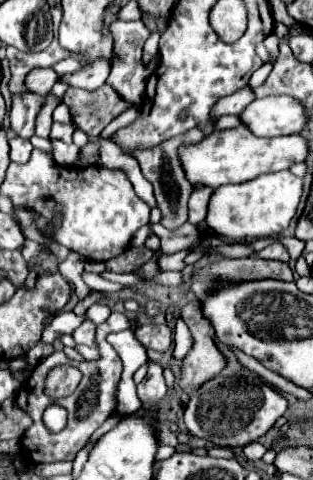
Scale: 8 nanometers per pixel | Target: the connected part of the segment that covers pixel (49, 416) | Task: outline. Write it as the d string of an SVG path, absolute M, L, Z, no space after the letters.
M51 404L45 412L43 412L43 424L47 426L49 432L61 432L67 426L67 410L59 404Z

